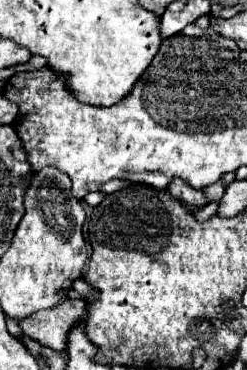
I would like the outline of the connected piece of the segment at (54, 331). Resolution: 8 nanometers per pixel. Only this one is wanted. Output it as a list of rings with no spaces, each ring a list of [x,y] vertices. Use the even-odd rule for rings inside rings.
[[[63,297],[59,305],[39,311],[27,319],[19,321],[23,335],[31,337],[33,341],[51,347],[53,351],[63,351],[67,341],[67,329],[71,329],[71,321],[79,321],[85,315],[85,301]]]

